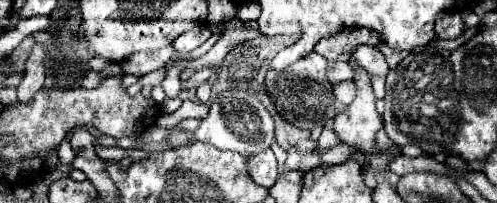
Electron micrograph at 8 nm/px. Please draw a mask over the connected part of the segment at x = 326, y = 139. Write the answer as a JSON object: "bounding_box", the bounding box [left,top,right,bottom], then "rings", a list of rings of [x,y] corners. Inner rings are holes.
{"bounding_box":[317,128,340,150],"rings":[[[324,128],[319,140],[317,148],[319,150],[329,149],[334,147],[335,145],[340,144],[340,140],[337,138],[335,133],[329,132],[332,131],[331,129]]]}

